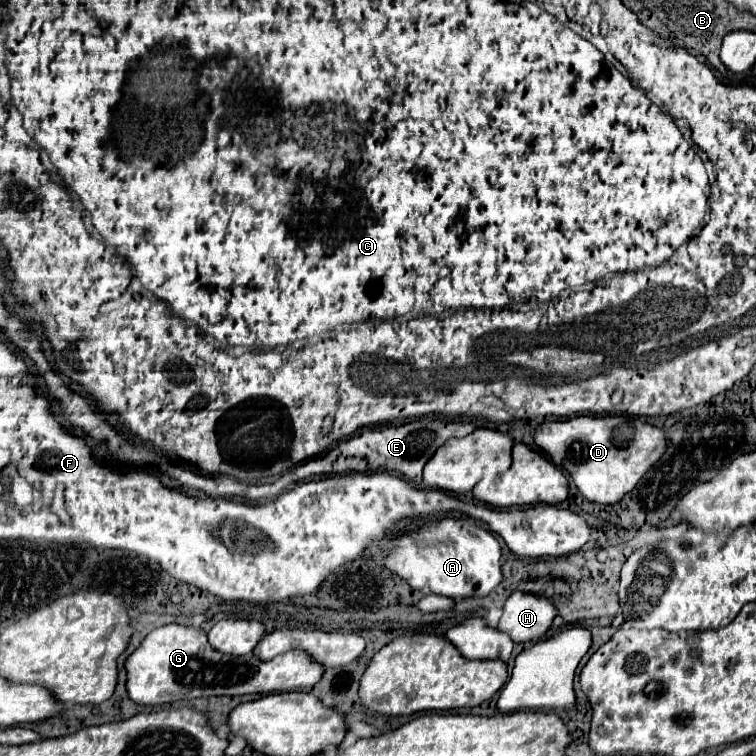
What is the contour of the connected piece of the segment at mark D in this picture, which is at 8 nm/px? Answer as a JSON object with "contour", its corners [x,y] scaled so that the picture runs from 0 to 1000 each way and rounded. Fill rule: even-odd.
{"contour":[[[803,549],[803,552],[755,552],[710,565],[708,586],[731,607],[731,612],[747,620],[758,631],[766,652],[795,668],[811,668],[835,652],[851,628],[874,607],[882,597],[880,573],[843,552]]]}

